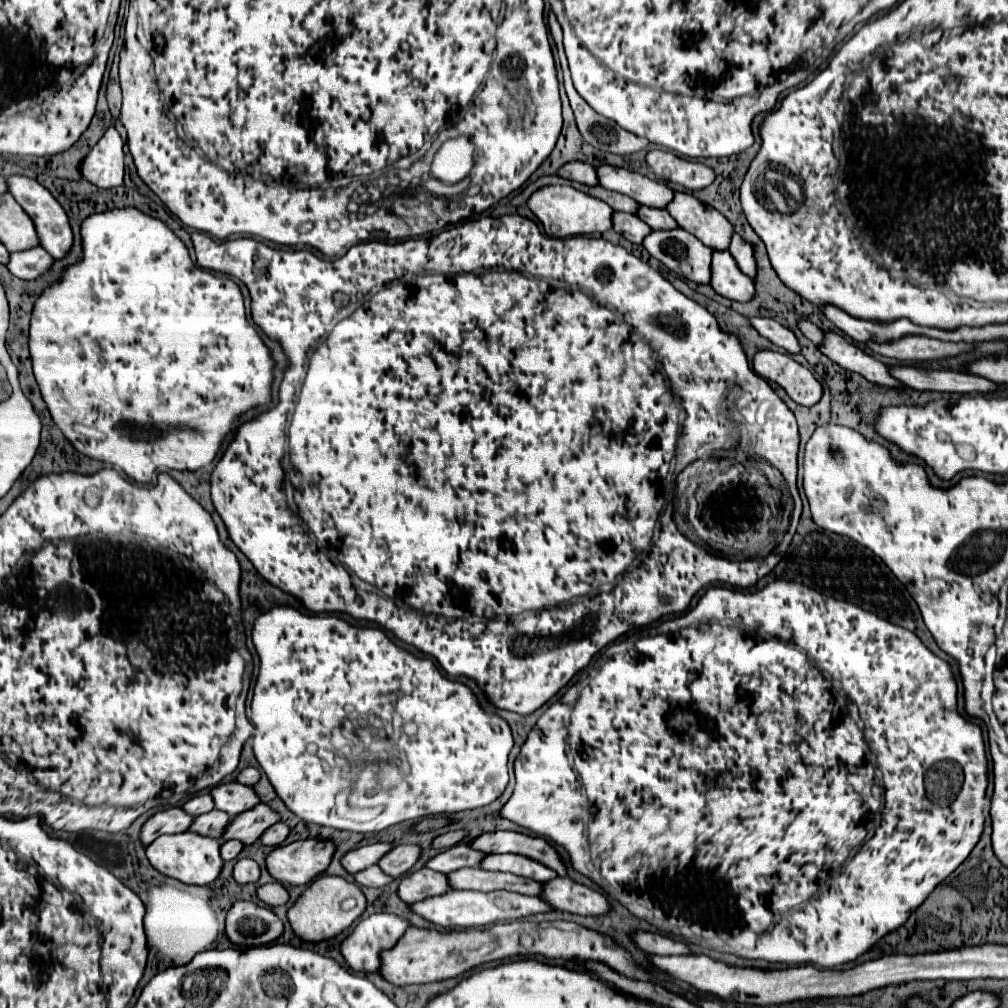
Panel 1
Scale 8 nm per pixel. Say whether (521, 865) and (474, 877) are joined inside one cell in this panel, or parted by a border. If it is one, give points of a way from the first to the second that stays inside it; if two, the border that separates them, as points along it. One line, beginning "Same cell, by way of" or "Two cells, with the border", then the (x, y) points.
Two cells, with the border (479, 867), (483, 870), (488, 871), (510, 872), (511, 874), (515, 874), (515, 876), (530, 878), (531, 880), (536, 880), (537, 882), (542, 883)

